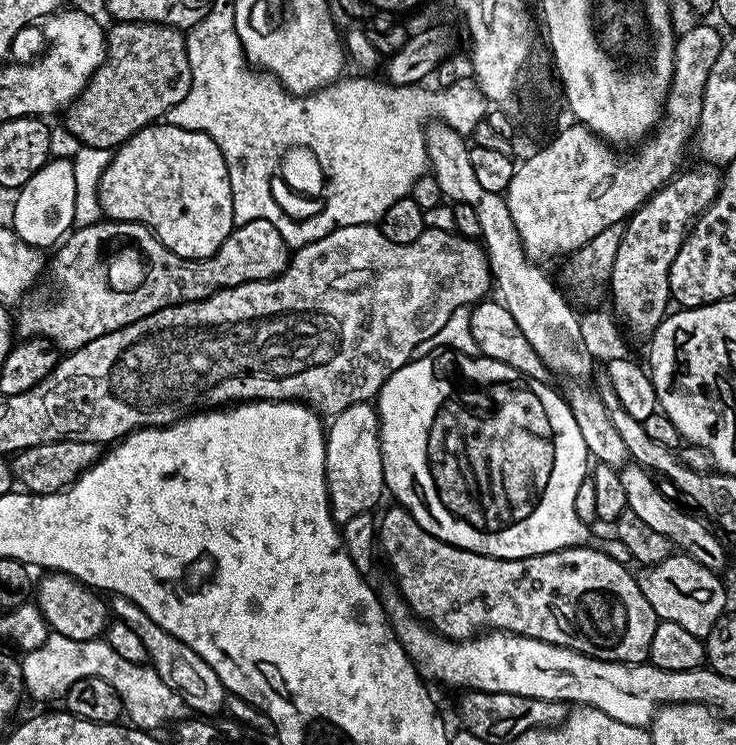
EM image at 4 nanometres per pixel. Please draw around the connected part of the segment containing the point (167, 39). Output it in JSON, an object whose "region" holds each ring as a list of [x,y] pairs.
{"region":[[[122,20],[111,25],[106,32],[106,55],[100,69],[92,75],[77,100],[67,109],[68,128],[86,147],[104,147],[115,150],[146,126],[163,121],[168,111],[186,94],[192,85],[192,63],[188,57],[188,41],[181,29],[171,24],[130,22]]]}

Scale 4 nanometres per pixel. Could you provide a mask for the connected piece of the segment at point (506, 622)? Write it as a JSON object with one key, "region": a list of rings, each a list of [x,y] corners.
{"region":[[[392,506],[384,517],[379,517],[378,544],[388,555],[397,582],[408,591],[407,599],[424,611],[423,619],[435,631],[454,640],[467,640],[485,630],[499,630],[573,648],[599,660],[623,664],[643,664],[648,660],[658,617],[650,602],[646,602],[639,579],[633,573],[631,576],[629,569],[607,550],[599,552],[593,546],[581,546],[517,560],[490,558],[439,540],[422,530],[410,513],[399,506]]]}

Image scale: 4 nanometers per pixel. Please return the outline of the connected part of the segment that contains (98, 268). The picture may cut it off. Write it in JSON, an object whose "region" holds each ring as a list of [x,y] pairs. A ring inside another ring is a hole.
{"region":[[[107,218],[75,229],[55,252],[56,257],[50,260],[50,276],[52,272],[56,297],[45,304],[29,299],[25,308],[15,313],[14,332],[20,338],[43,336],[64,354],[77,352],[86,342],[122,330],[122,326],[130,326],[130,322],[171,304],[194,302],[223,288],[274,278],[285,272],[290,259],[290,245],[265,220],[233,227],[230,238],[205,260],[187,260],[174,254],[147,224]]]}

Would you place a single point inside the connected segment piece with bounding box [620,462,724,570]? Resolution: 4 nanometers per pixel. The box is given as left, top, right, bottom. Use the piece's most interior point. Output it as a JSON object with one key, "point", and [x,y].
{"point":[653,508]}

